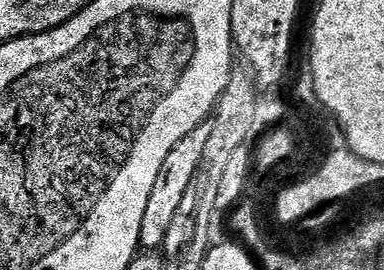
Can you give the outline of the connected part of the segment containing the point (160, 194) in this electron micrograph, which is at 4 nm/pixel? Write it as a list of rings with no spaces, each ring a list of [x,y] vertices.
[[[207,121],[197,126],[195,132],[187,132],[187,136],[183,136],[183,140],[179,140],[179,144],[171,148],[167,160],[163,160],[163,168],[159,168],[159,180],[155,180],[155,188],[151,188],[151,197],[147,200],[147,209],[143,211],[140,245],[142,251],[157,252],[164,247],[171,220],[175,220],[175,212],[179,212],[179,204],[183,204],[183,200],[190,197],[191,187],[198,177],[211,130],[212,121]]]

